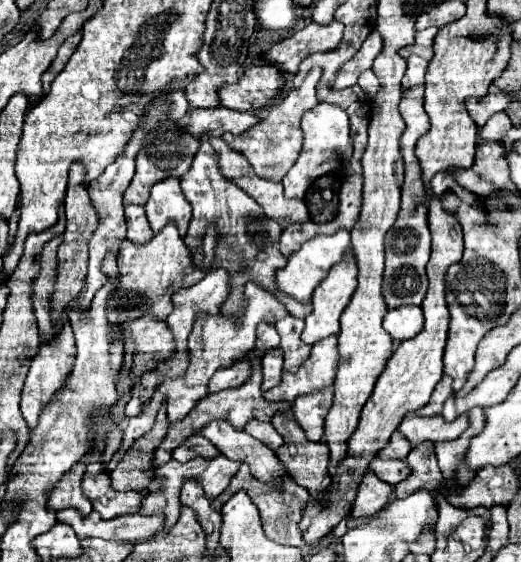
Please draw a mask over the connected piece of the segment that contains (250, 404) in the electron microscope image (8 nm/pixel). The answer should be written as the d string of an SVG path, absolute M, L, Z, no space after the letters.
M252 350L249 351L249 353L249 359L252 364L252 377L250 377L242 387L224 389L224 391L220 391L220 393L206 395L204 399L198 401L198 405L194 407L194 411L190 411L182 421L172 423L170 429L168 429L168 433L166 433L166 439L162 441L162 445L160 445L160 447L156 449L156 453L154 453L154 465L156 465L156 467L160 467L162 463L166 463L166 461L172 459L172 449L178 447L178 443L182 443L182 439L188 439L190 435L196 435L202 427L206 427L206 423L210 423L210 421L214 421L214 419L226 419L226 421L230 421L230 425L232 425L234 429L240 431L240 429L244 429L244 425L246 425L250 419L258 419L258 421L270 423L276 413L288 413L288 411L290 411L292 403L282 403L282 401L270 403L270 401L264 399L261 390L263 382L261 358Z

